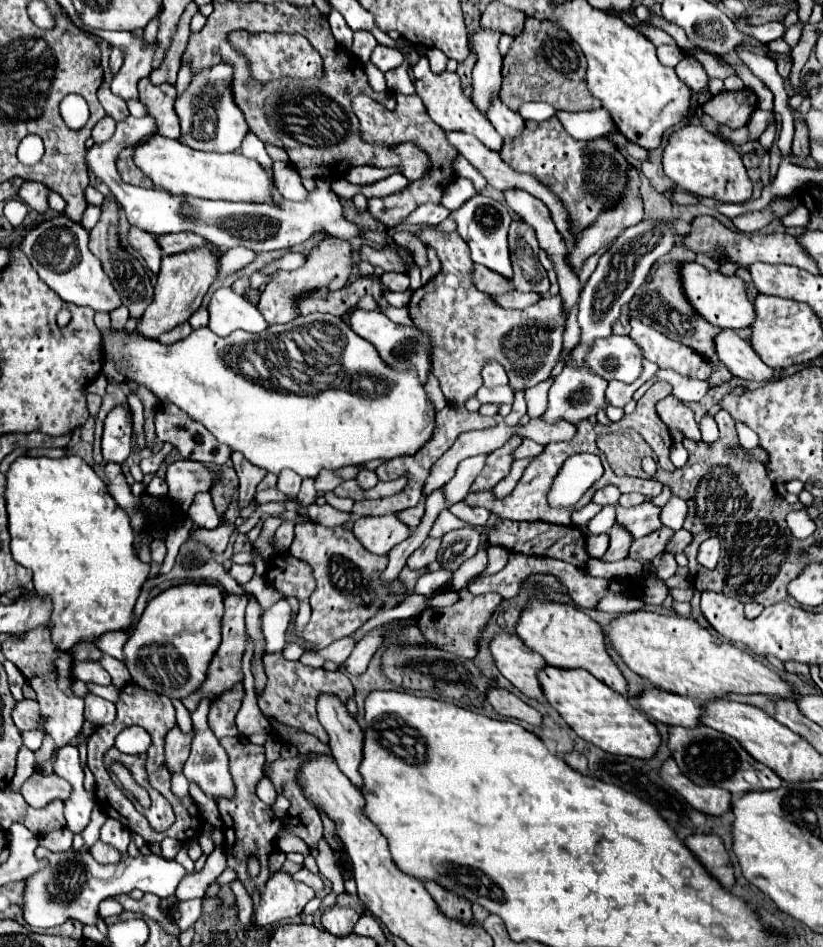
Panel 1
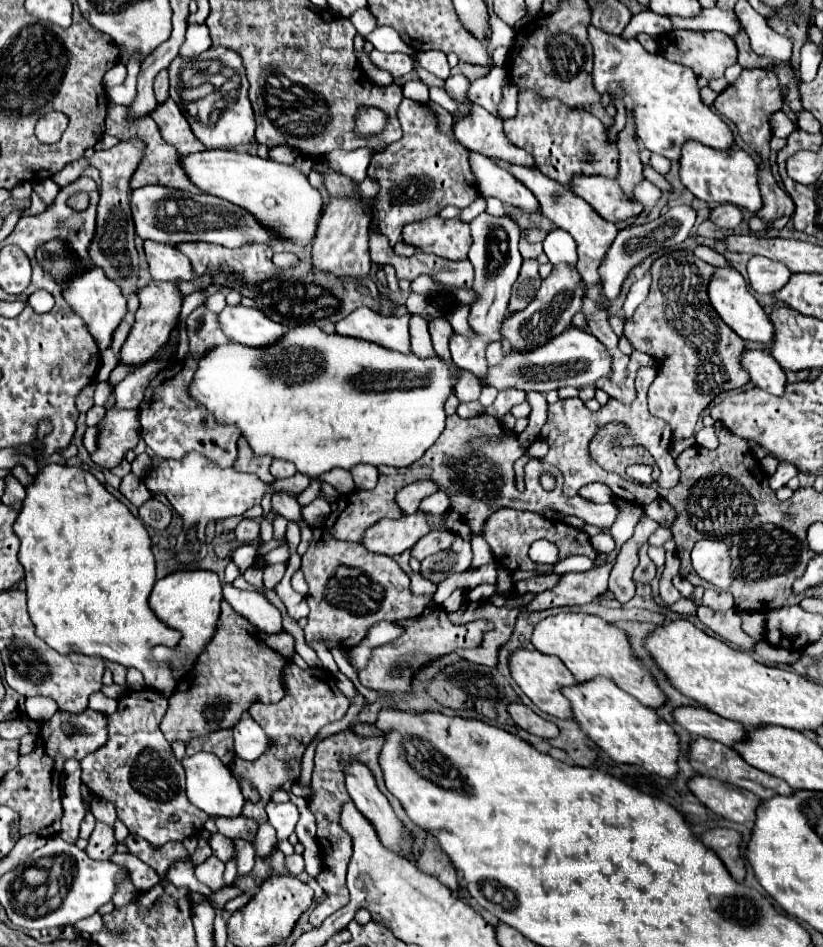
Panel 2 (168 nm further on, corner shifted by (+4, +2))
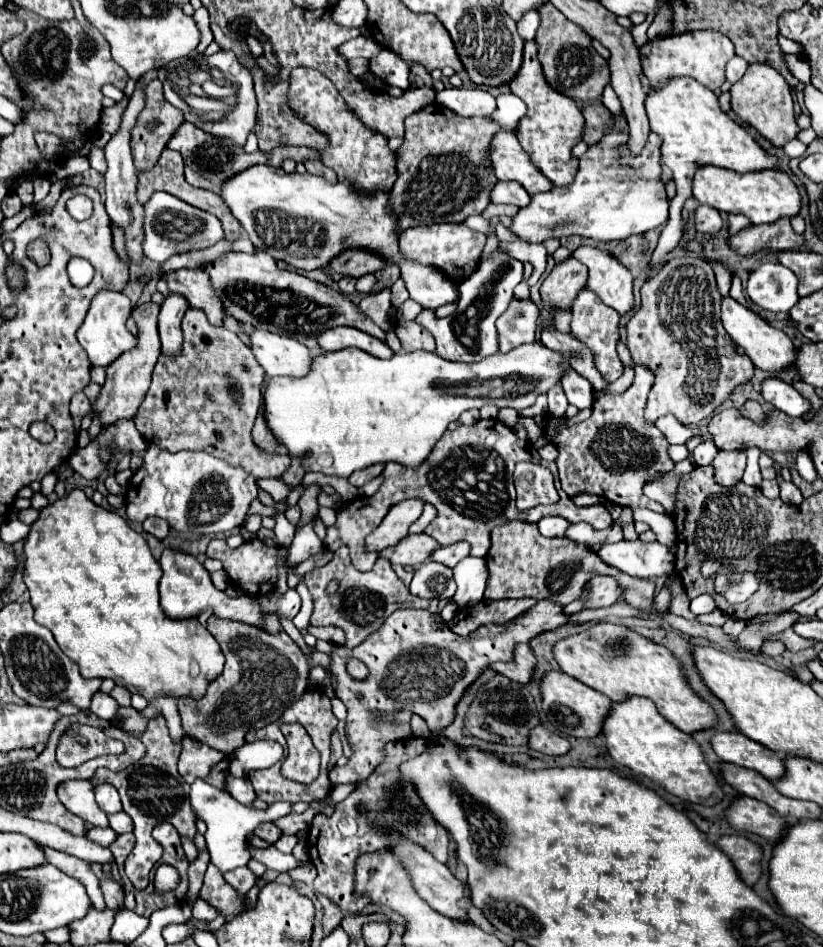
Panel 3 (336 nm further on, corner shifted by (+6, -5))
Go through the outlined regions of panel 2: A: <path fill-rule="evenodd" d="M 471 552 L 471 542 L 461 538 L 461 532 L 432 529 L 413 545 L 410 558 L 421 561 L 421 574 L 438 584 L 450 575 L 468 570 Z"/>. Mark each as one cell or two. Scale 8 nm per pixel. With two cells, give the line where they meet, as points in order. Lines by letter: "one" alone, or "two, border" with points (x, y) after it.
A: two, border (455, 532), (447, 549), (437, 550), (428, 554), (421, 561)

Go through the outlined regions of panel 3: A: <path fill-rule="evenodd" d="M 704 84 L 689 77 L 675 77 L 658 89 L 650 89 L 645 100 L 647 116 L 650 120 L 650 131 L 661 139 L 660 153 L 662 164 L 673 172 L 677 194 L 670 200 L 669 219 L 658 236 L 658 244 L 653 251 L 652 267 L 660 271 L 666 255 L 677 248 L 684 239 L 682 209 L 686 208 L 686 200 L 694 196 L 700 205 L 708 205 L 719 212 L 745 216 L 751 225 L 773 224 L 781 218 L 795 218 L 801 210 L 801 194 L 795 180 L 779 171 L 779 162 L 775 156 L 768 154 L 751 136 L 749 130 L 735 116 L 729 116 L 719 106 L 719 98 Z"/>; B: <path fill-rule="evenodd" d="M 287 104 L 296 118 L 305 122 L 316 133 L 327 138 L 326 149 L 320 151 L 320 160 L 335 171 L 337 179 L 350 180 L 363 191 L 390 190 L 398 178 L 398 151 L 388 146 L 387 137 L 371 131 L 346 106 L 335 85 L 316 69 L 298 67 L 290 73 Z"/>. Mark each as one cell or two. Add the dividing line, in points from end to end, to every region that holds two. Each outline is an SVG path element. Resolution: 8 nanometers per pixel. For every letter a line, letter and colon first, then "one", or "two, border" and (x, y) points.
A: two, border (778, 170), (739, 172), (710, 164), (703, 165), (694, 173), (692, 195)
B: one

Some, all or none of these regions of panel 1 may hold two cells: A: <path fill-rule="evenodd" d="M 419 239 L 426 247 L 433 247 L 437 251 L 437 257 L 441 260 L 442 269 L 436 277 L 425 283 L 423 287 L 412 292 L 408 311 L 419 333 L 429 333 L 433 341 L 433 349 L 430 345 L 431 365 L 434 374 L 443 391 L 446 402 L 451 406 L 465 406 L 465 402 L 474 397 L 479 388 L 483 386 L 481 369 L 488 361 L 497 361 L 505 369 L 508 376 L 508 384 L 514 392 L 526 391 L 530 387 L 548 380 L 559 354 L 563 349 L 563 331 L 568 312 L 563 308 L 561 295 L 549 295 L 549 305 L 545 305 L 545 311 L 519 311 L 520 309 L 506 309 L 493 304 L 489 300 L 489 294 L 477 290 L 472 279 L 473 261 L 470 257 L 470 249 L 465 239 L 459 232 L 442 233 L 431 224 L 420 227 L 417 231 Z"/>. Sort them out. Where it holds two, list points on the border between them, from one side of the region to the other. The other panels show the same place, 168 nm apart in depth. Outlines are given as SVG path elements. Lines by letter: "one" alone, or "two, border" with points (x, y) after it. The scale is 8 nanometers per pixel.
A: one

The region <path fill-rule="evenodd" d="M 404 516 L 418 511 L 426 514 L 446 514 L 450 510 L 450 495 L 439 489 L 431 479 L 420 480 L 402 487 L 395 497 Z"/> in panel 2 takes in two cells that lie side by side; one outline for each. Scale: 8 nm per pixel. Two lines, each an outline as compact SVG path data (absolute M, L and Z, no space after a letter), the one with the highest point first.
M431 479L416 481L402 487L402 489L397 492L395 500L398 507L404 512L404 516L411 515L419 511L422 499L432 495L435 491L438 491L438 489L437 482Z
M438 489L432 495L421 500L419 511L424 511L426 514L446 514L450 510L450 495L445 491Z

